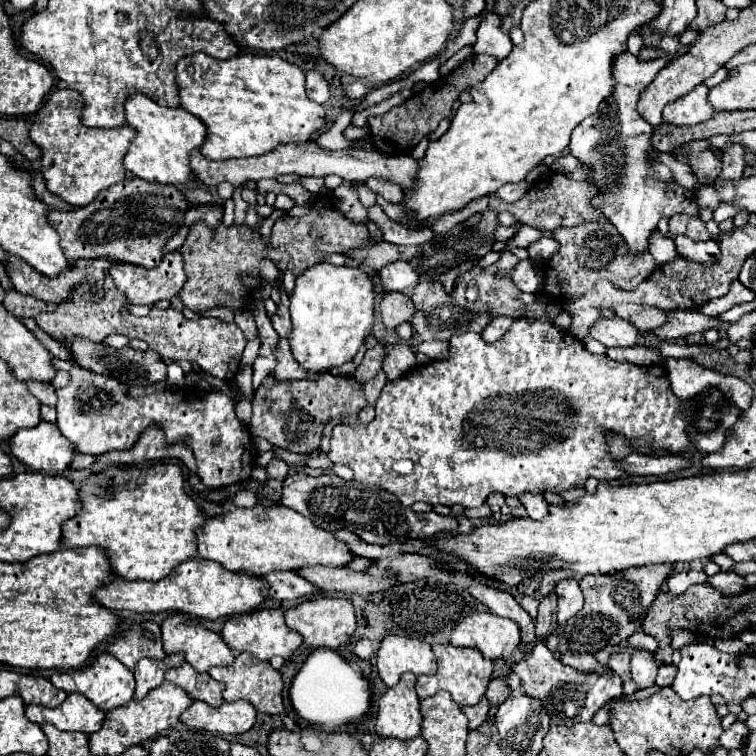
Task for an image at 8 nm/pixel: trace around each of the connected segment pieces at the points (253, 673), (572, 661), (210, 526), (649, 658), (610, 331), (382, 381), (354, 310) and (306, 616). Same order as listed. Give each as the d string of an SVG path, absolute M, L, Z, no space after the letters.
M240 653L232 665L228 667L212 667L210 671L210 677L220 681L224 685L224 691L222 697L224 701L234 701L234 699L244 699L248 703L252 703L258 711L262 713L268 713L268 715L282 715L284 713L284 703L282 703L282 689L284 689L284 683L282 683L282 677L276 669L272 669L270 663L266 661L258 661L254 655L250 653Z
M566 651L566 653L560 655L560 661L564 665L570 665L570 667L574 667L578 671L586 671L586 673L588 671L596 671L596 673L604 673L606 671L606 667L598 665L594 655L590 655L590 653L572 653L572 651Z
M256 505L252 509L236 507L224 515L206 519L206 523L196 529L196 537L198 555L202 559L212 559L234 573L248 571L252 575L266 575L272 571L300 569L304 565L342 567L354 559L348 547L332 533L314 527L310 519L284 505Z
M636 647L634 653L632 653L632 659L630 659L632 681L640 689L652 687L654 685L654 679L656 679L656 669L658 669L658 663L656 663L654 655L650 651L642 649L642 647Z
M600 317L590 327L590 335L606 347L630 347L638 341L638 329L634 329L634 325L628 325L628 321L622 321L620 317Z
M381 369L374 379L368 381L366 384L363 385L364 393L366 400L369 405L374 406L380 393L386 384L387 377L385 372Z
M318 263L296 277L290 293L292 331L288 343L294 359L308 371L320 373L354 359L374 321L374 287L366 273L352 267Z
M314 597L310 601L300 603L298 607L292 607L286 611L286 625L294 631L298 631L304 639L304 643L312 649L326 647L326 649L338 649L342 643L350 639L350 635L356 629L356 615L354 607L348 599L334 599L334 597Z

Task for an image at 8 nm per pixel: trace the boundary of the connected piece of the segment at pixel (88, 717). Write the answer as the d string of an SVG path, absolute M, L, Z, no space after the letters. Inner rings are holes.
M68 693L62 705L54 709L42 705L26 705L24 711L32 723L52 723L62 731L82 731L86 735L98 731L104 721L104 711L82 699L80 693Z

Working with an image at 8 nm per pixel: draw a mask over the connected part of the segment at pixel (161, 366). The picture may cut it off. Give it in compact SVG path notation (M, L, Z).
M72 337L68 341L68 349L72 351L72 359L76 365L86 367L94 373L102 373L102 375L110 375L116 381L122 381L124 385L130 387L144 387L144 385L152 385L158 383L166 377L166 363L162 361L162 357L158 357L158 353L154 351L136 351L132 347L122 347L122 349L114 349L106 343L94 343L94 341L86 341L84 337Z

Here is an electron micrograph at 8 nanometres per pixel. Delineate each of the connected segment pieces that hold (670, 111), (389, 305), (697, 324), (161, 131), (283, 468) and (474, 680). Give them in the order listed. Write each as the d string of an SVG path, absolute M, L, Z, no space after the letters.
M698 85L690 93L668 103L662 113L664 121L672 125L694 125L710 119L714 115L714 109L708 103L708 91L710 89L706 85Z
M386 293L380 301L380 315L388 329L396 329L398 325L410 321L410 315L414 315L412 299L402 293Z
M688 309L688 311L668 311L666 313L666 323L658 327L654 333L660 339L678 339L686 337L690 333L704 333L706 329L716 329L722 323L716 317L702 317L698 309Z
M142 93L128 97L124 103L124 111L126 123L132 129L136 129L136 137L132 139L124 157L126 171L130 171L138 179L152 183L170 183L170 185L188 183L192 177L188 153L190 149L198 149L202 145L202 139L206 137L206 125L198 121L198 117L186 113L182 107L176 109L160 107Z
M274 457L268 465L266 465L266 479L278 479L278 477L286 477L288 475L288 465L282 461L282 459L278 459L278 457Z
M434 645L432 647L438 663L438 671L434 675L418 675L416 677L416 693L420 699L438 693L440 689L452 695L452 701L458 705L476 705L480 697L486 693L486 685L492 679L492 661L482 657L478 649L464 649L452 645Z

